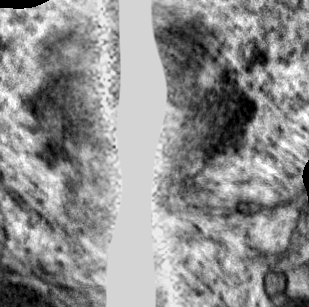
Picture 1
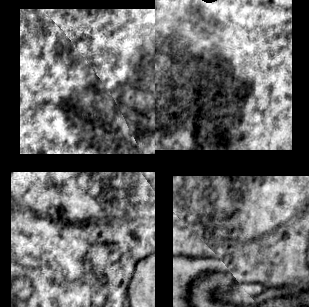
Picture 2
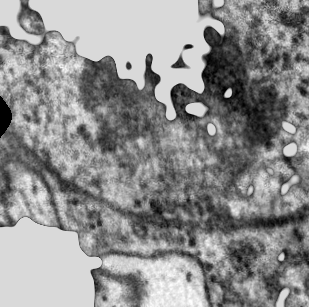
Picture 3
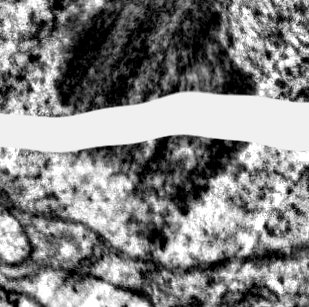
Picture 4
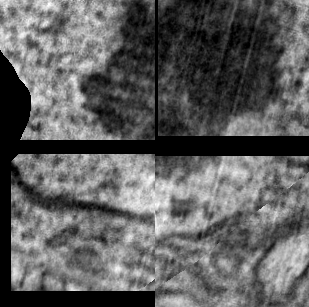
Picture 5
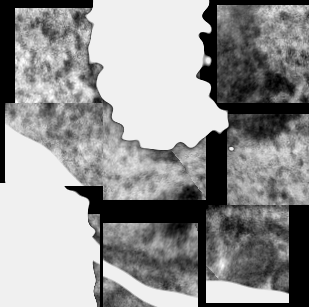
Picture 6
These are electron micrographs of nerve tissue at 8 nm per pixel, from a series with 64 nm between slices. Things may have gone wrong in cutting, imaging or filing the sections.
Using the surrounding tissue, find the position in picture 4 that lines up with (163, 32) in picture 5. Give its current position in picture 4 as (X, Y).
(182, 16)

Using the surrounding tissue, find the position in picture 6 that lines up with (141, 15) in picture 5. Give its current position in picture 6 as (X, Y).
(237, 19)

